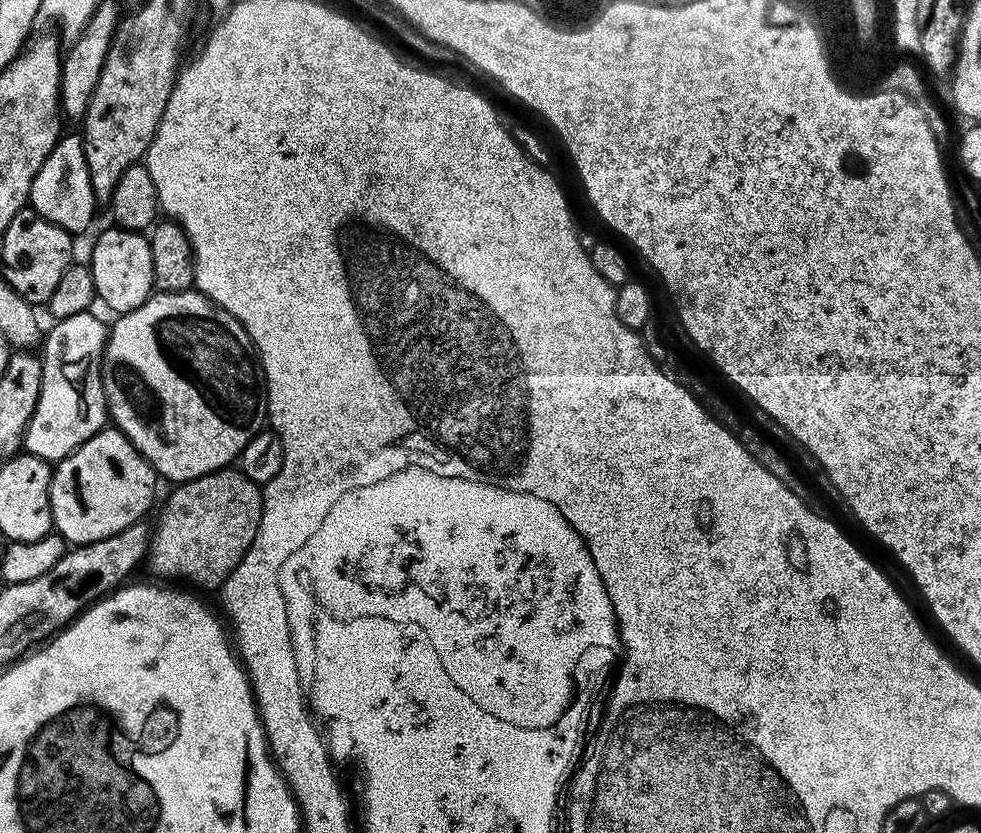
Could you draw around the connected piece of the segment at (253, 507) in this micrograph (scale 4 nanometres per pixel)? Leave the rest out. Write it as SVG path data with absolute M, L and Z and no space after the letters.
M229 466L173 488L152 528L146 568L156 575L153 577L168 582L219 589L256 542L258 526L264 521L261 485L251 481L239 467Z

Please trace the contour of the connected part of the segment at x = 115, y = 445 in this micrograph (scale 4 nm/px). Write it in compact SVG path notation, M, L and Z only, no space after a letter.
M105 426L53 467L50 482L53 529L72 546L110 538L110 534L118 534L126 526L145 519L156 496L156 483L156 471L147 458L119 428Z

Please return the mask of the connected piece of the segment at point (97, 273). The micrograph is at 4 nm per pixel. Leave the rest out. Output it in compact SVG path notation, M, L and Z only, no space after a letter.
M108 226L108 229L96 240L96 245L92 248L92 260L90 267L94 274L94 286L99 303L105 304L112 311L112 314L123 314L132 312L138 306L142 306L148 300L148 297L154 292L154 258L150 258L150 246L148 245L148 236L131 232L125 228Z

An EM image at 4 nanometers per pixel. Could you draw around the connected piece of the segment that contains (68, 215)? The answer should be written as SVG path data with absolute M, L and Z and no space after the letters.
M61 135L59 142L54 146L54 150L46 158L46 162L42 162L42 170L38 170L28 198L30 207L35 212L42 214L42 218L62 226L67 232L79 234L79 232L84 232L91 226L92 215L98 211L98 205L90 186L90 170L86 170L86 154L84 153L84 145L79 135Z

